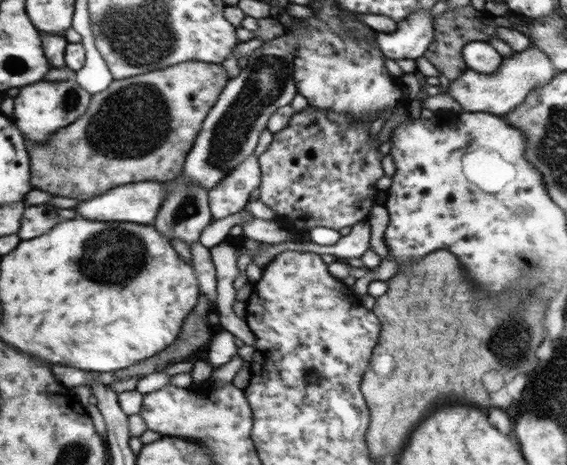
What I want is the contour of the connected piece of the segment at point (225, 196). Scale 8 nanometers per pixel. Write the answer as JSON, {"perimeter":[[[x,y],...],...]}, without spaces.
{"perimeter":[[[250,154],[214,188],[210,188],[210,208],[214,217],[226,218],[244,209],[251,200],[252,190],[260,188],[261,174],[259,158]]]}

